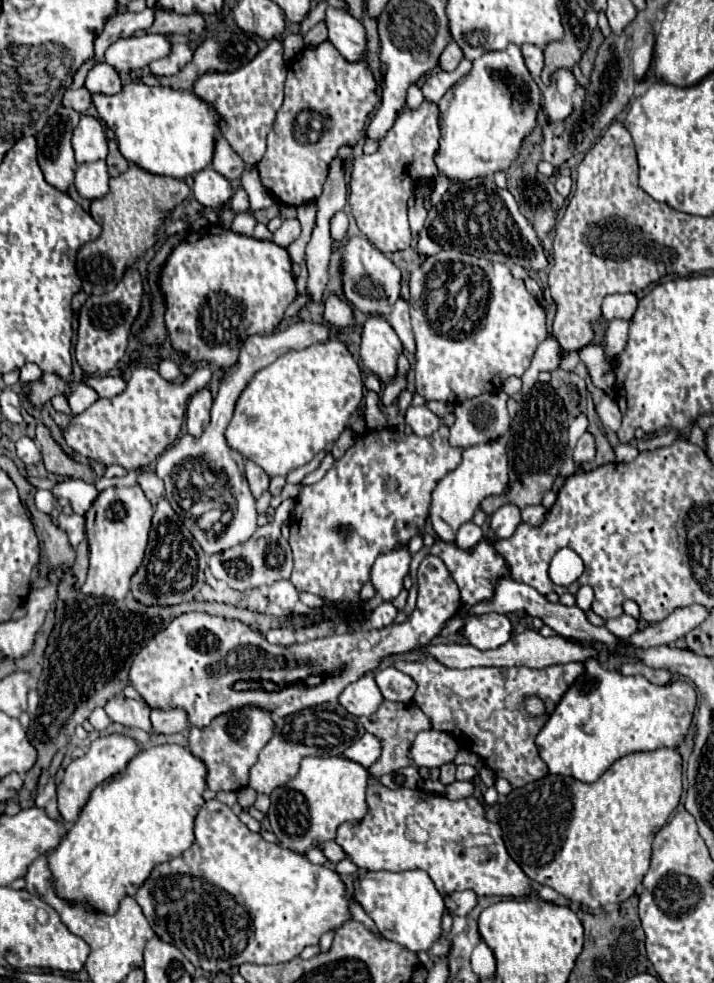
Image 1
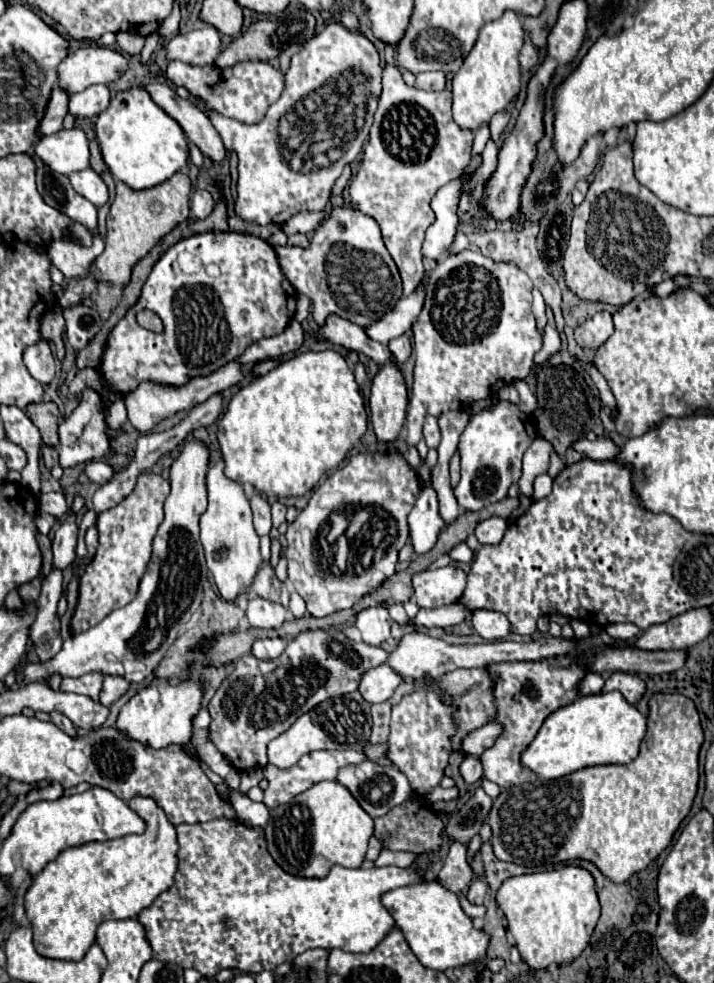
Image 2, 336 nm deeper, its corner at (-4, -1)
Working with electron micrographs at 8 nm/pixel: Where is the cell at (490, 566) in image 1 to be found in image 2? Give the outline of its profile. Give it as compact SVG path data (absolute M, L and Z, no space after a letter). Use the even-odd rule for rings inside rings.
M453 565L415 573L415 601L423 609L437 609L455 603L467 587L467 575Z

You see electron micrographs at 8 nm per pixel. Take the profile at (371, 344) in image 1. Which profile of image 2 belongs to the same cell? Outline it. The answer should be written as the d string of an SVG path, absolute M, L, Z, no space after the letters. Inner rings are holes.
M383 365L371 387L371 423L379 441L395 441L405 425L407 387L395 365Z

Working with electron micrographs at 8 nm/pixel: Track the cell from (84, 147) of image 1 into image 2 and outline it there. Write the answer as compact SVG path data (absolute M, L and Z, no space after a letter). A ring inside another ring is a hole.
M61 129L35 143L35 157L61 175L89 167L89 145L81 129Z

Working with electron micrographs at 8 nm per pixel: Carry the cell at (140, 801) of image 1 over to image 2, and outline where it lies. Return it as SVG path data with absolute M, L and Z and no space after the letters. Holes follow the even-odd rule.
M135 797L129 807L145 819L147 829L141 835L125 835L103 843L85 843L81 847L65 849L55 861L33 877L31 887L25 893L25 915L33 931L33 945L39 955L61 961L81 961L87 949L95 943L95 931L99 923L109 919L133 919L141 909L149 907L163 891L173 885L177 869L177 833L165 813L149 797Z

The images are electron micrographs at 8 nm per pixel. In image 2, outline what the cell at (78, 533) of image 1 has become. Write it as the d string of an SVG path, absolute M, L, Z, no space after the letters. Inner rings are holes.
M61 491L41 493L41 495L37 497L37 507L39 507L39 511L53 515L55 519L65 517L65 515L67 515L67 509L69 509L69 505L67 505L67 501L65 501L65 495L63 495Z

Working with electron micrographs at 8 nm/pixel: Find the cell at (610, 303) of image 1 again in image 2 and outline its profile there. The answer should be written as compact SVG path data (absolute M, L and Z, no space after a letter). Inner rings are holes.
M599 311L575 329L575 341L579 343L579 347L595 351L611 337L611 333L613 333L611 313L609 311Z

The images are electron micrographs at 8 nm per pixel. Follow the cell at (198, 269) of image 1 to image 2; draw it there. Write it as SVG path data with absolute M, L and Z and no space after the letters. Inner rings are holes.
M201 233L189 239L181 239L155 263L147 277L139 301L125 313L125 317L113 327L107 337L107 345L101 357L99 373L105 385L121 395L127 395L143 381L181 387L193 377L209 375L229 361L235 361L245 349L263 339L283 333L283 329L295 317L297 291L283 275L275 249L247 233ZM141 309L155 311L163 321L163 331L153 333L137 325L135 313Z

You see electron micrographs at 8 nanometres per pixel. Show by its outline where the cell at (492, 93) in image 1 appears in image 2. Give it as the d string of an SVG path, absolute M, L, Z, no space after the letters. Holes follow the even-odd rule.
M505 11L497 21L491 21L481 27L479 37L471 49L471 53L465 57L463 67L453 77L453 119L461 129L479 129L481 123L489 123L489 119L497 113L507 109L507 105L517 97L521 89L521 75L519 75L519 49L523 47L523 27L513 11Z

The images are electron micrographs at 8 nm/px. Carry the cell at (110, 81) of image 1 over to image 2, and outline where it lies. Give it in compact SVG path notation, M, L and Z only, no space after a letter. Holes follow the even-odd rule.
M91 85L83 93L75 93L69 97L69 115L77 119L95 117L109 105L109 89L105 85Z

